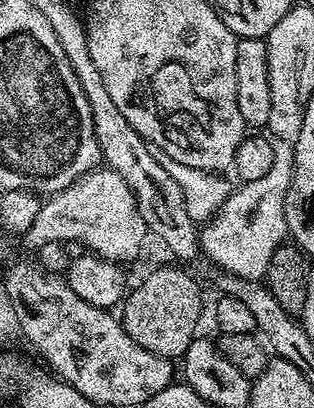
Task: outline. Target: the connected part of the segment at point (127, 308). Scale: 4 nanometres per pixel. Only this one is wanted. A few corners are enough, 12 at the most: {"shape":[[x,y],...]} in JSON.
{"shape":[[177,264],[121,302],[128,335],[181,358],[199,332],[202,289]]}

